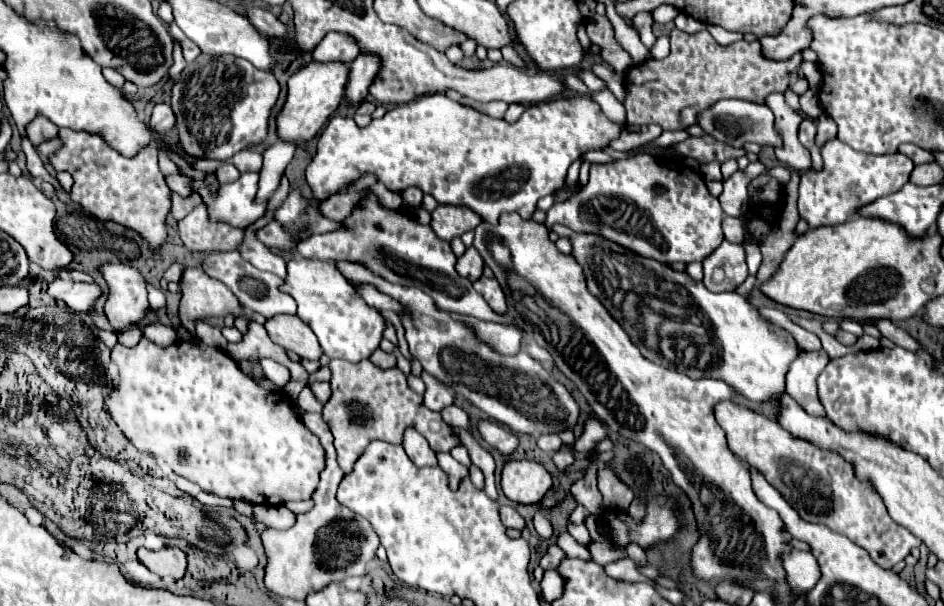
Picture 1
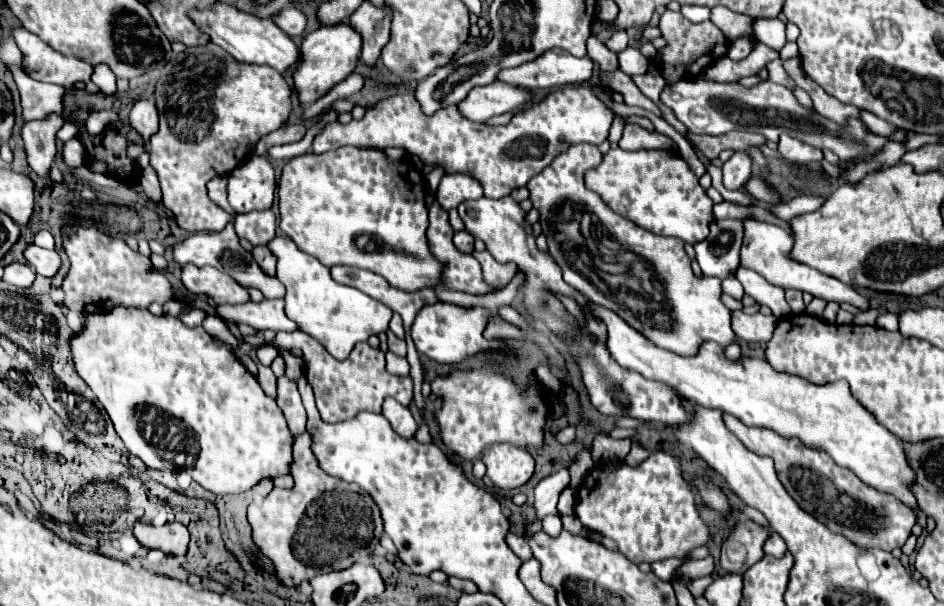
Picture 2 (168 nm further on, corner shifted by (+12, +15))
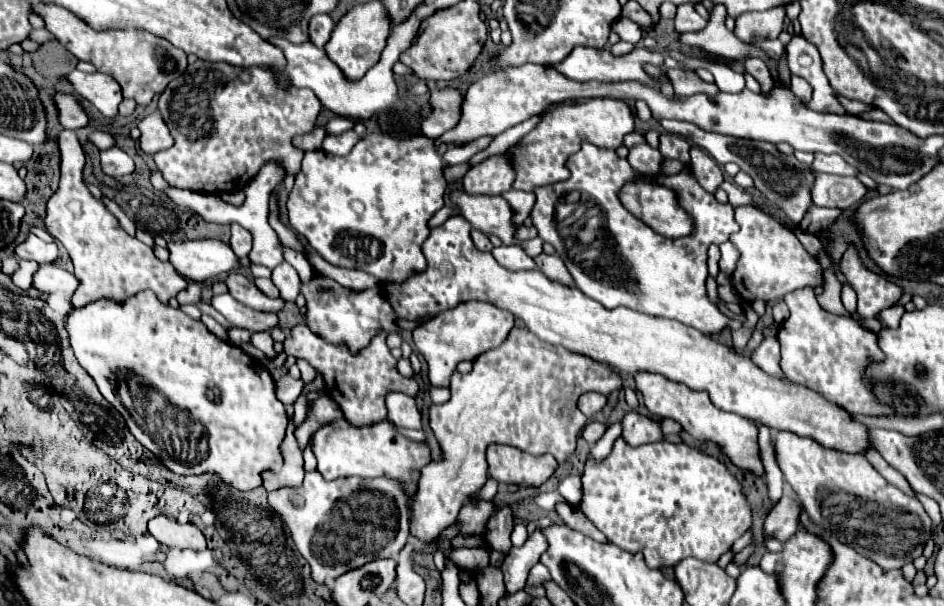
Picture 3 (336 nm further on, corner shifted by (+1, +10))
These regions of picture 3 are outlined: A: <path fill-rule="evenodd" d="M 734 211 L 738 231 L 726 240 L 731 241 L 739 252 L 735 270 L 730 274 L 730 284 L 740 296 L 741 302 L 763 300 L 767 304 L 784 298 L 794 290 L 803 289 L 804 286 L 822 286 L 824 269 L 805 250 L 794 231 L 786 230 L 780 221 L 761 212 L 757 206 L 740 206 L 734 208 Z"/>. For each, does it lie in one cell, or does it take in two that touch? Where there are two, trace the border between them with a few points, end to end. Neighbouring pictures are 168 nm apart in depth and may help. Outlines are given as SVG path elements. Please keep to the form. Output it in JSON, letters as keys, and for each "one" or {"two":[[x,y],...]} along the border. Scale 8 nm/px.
{"A":"one"}

